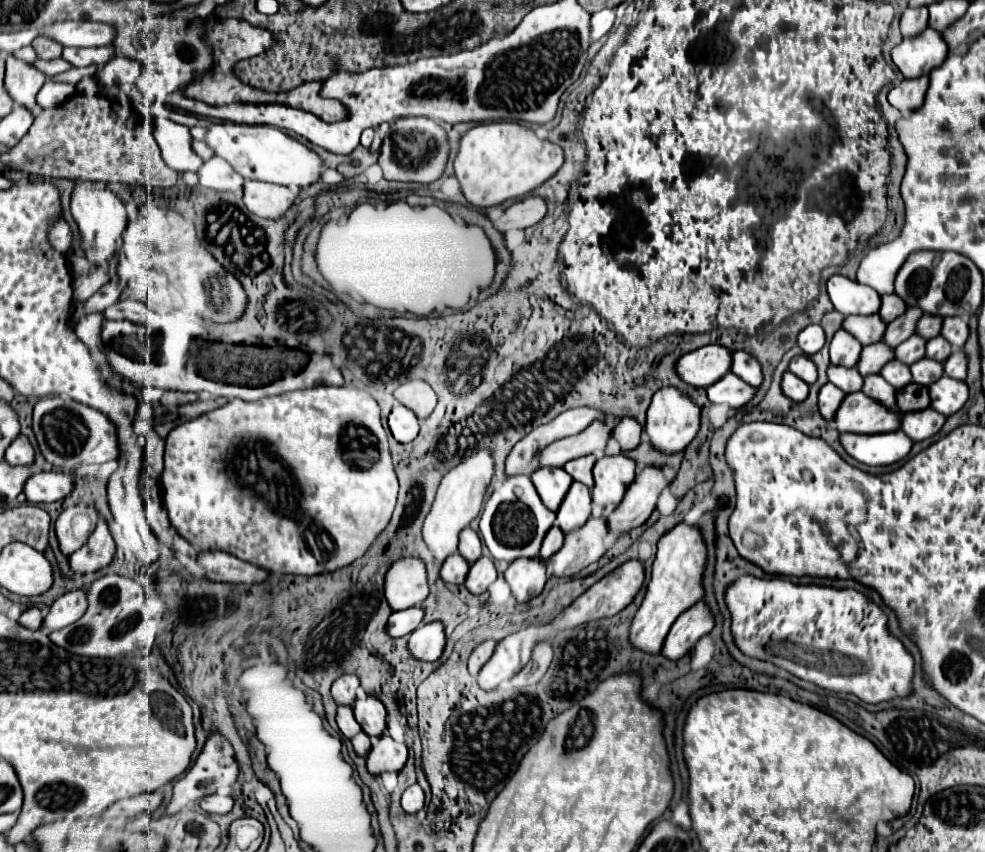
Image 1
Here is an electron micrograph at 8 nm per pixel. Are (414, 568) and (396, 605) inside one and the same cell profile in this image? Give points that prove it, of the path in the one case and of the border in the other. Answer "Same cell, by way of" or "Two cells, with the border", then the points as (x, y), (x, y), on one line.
Same cell, by way of (402, 587)

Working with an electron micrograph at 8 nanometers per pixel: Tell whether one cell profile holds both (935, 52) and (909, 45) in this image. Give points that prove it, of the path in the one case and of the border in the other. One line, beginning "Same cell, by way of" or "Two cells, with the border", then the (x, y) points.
Same cell, by way of (915, 55)

